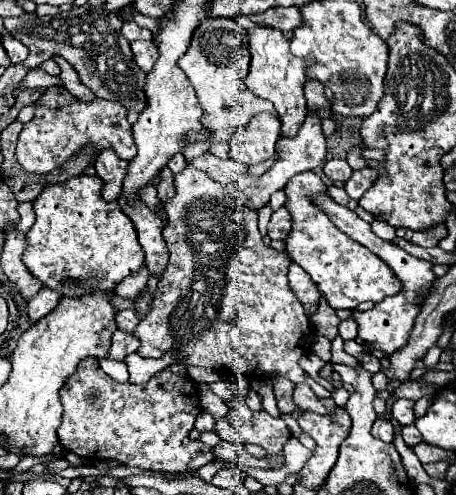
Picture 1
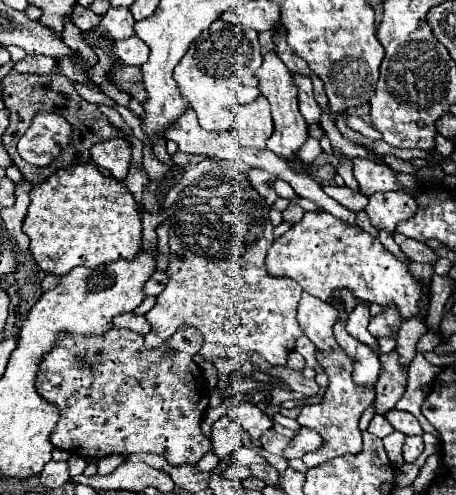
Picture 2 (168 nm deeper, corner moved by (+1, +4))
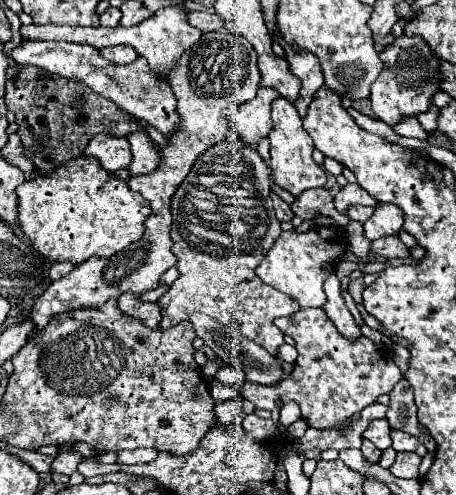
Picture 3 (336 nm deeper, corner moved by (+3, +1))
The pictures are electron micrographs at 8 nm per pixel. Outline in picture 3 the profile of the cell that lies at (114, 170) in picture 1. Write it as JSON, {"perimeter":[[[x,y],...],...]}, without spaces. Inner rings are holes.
{"perimeter":[[[94,137],[84,149],[86,157],[96,157],[102,169],[114,173],[118,169],[126,169],[130,165],[130,143],[126,137]]]}

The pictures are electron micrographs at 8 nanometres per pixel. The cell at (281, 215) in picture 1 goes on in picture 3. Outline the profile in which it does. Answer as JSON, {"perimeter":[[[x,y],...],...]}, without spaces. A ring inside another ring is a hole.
{"perimeter":[[[308,189],[290,205],[292,213],[300,219],[312,219],[316,213],[332,217],[340,227],[346,227],[350,219],[344,213],[338,213],[332,201],[332,195],[326,189]]]}

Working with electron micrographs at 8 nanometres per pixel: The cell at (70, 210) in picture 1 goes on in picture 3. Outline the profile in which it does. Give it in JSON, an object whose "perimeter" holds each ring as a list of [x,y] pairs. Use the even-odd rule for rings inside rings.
{"perimeter":[[[92,157],[72,159],[60,165],[48,177],[28,179],[16,189],[16,195],[18,195],[18,223],[24,235],[30,239],[30,243],[40,255],[44,255],[48,261],[54,263],[70,261],[72,265],[80,265],[90,257],[108,259],[114,253],[120,253],[130,243],[140,241],[144,233],[144,219],[150,213],[150,205],[140,193],[132,191],[126,181],[104,171],[100,163],[96,163]]]}

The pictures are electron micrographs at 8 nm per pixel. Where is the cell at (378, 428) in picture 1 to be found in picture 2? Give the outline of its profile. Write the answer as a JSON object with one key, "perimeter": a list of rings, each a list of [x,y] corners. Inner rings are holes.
{"perimeter":[[[374,416],[372,418],[372,422],[370,422],[370,426],[368,426],[368,432],[370,434],[374,434],[374,436],[378,436],[378,438],[384,438],[384,436],[388,436],[388,434],[392,434],[394,432],[394,428],[390,426],[390,422],[386,422],[386,418],[384,416]]]}

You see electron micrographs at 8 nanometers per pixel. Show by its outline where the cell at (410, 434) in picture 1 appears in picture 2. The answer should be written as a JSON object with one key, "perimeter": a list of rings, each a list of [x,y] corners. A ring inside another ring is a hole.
{"perimeter":[[[406,436],[404,440],[404,448],[402,448],[402,456],[404,456],[404,462],[412,464],[424,450],[424,442],[422,442],[422,436]]]}

